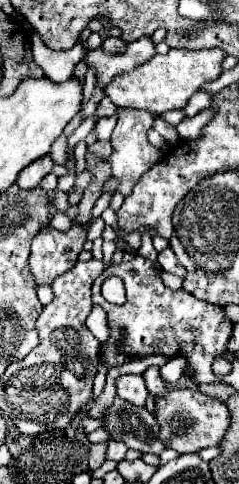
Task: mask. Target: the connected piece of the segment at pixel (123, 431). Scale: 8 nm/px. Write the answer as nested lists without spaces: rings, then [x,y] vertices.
[[[115,396],[113,404],[105,410],[101,420],[111,440],[123,442],[127,448],[151,454],[159,454],[165,448],[159,444],[159,426],[147,408],[133,406],[131,402]]]

